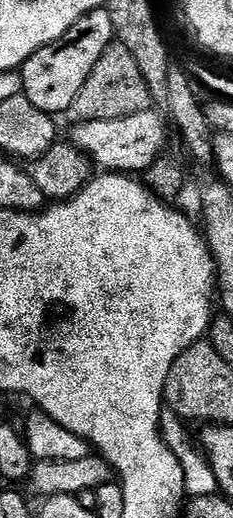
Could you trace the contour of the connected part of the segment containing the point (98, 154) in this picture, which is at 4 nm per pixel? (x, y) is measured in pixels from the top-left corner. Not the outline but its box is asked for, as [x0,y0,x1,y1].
[69,109,168,173]

